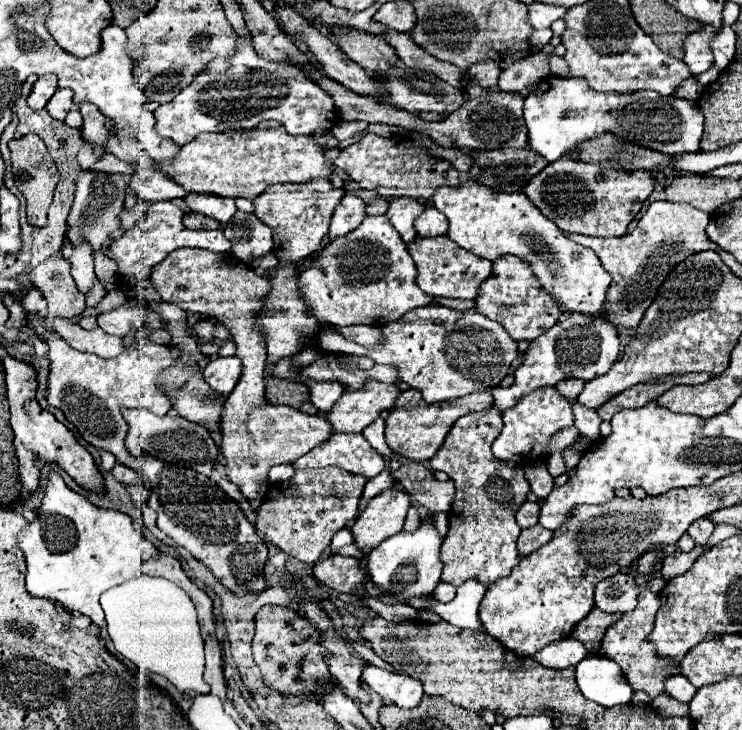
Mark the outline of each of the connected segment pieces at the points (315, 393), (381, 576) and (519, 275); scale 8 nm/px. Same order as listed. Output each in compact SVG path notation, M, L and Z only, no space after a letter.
M303 380L303 382L305 382L305 386L309 388L311 402L313 402L321 412L331 410L331 406L337 402L337 398L339 398L341 392L343 392L343 386L337 384L337 382L331 382L331 380L327 380L325 384L313 384L311 380Z
M431 516L429 522L421 522L421 526L415 532L401 531L389 540L381 542L377 548L373 548L367 556L369 560L369 576L371 580L383 588L385 594L393 594L399 600L409 596L421 596L431 594L433 588L439 582L441 576L441 534L435 528L435 518Z
M501 256L501 260L493 260L493 276L481 284L475 310L489 320L499 322L513 340L535 340L563 314L561 308L553 304L553 296L549 296L549 292L541 292L541 284L537 284L537 278L529 272L529 264L517 260L515 256Z

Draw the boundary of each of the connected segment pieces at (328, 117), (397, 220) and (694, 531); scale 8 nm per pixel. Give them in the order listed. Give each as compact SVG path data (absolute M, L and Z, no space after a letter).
M241 38L233 56L214 58L205 66L205 72L199 72L175 100L161 104L153 114L157 120L155 132L171 138L175 144L185 144L203 132L249 130L261 120L277 120L289 134L311 134L315 128L329 130L335 126L333 100L325 90L287 62L281 64L259 58L253 46Z
M397 198L397 200L389 200L389 210L387 210L387 218L391 220L391 224L395 226L395 230L401 234L401 238L405 242L411 242L415 238L415 228L413 228L413 220L421 214L421 210L425 210L427 206L413 200L413 198Z
M701 518L701 520L695 520L695 522L689 526L689 534L693 536L693 540L695 540L697 544L707 544L709 536L713 534L713 528L715 528L715 524L713 524L711 520Z

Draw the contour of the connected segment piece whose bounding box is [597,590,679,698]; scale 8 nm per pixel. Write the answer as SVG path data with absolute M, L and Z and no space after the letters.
M643 590L639 594L637 608L631 612L625 612L615 624L611 624L611 628L607 628L607 632L599 644L599 652L597 652L597 654L603 654L605 658L615 660L621 666L627 682L635 690L645 690L649 694L649 698L655 698L665 690L663 688L665 678L679 674L679 664L671 664L671 666L665 664L665 660L661 660L661 656L657 656L657 652L653 652L653 644L649 644L649 640L647 640L649 632L653 630L653 620L655 620L657 608L659 608L659 596L653 594L651 590Z

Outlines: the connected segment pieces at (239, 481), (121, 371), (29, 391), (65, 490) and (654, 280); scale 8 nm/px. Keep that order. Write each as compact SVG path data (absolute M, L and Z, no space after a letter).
M181 248L173 254L169 254L161 264L157 264L151 272L151 284L155 292L161 296L163 302L173 302L185 312L199 312L201 316L209 318L215 316L219 322L223 322L229 332L233 334L233 342L237 346L237 356L243 360L243 374L237 384L237 388L227 396L221 416L221 454L225 458L225 470L233 484L239 486L239 490L245 494L245 498L253 504L253 510L257 510L265 496L263 482L267 480L267 472L275 464L287 464L295 462L299 456L309 452L311 448L319 446L323 440L329 438L331 426L321 414L305 414L301 410L289 408L285 405L271 405L265 400L265 338L255 326L255 314L261 310L261 300L269 292L267 276L257 276L255 270L247 264L241 264L233 260L229 254L219 254L211 250L195 250L195 248Z
M7 294L3 298L5 306L9 308L11 316L7 320L7 326L15 326L19 328L23 324L23 320L29 318L29 322L35 326L37 334L41 338L47 340L49 344L49 360L51 360L51 372L49 372L49 394L47 394L47 402L49 406L55 406L59 410L63 410L63 414L67 416L67 420L81 432L83 440L87 440L89 444L93 444L95 448L99 450L105 450L105 452L111 452L115 458L117 458L117 448L125 448L125 436L127 436L127 424L125 424L125 418L121 416L121 408L147 408L149 412L157 414L157 416L165 416L167 410L171 408L171 402L167 400L167 396L159 390L157 386L157 376L173 364L173 360L177 358L177 350L175 348L169 348L169 346L137 346L135 350L133 348L127 348L125 352L121 352L117 358L109 358L109 360L103 360L103 358L97 358L95 354L85 354L85 352L79 352L75 348L71 348L67 342L63 342L61 338L57 338L57 334L45 330L43 326L39 326L39 322L27 312L27 308L21 304L19 296L15 294Z
M5 350L5 356L1 356L1 368L5 368L5 400L9 400L9 414L11 414L11 428L13 428L13 446L17 448L17 470L21 472L21 488L25 488L25 496L31 496L35 490L37 490L37 484L39 484L39 470L47 464L47 462L57 462L77 484L81 484L83 488L87 490L103 490L103 476L99 474L91 454L75 440L75 436L47 410L43 410L37 400L35 400L35 392L37 392L37 370L31 366L31 364L25 364L25 362L19 362L15 360L13 356L7 354Z
M49 472L45 496L37 508L35 520L29 522L17 534L19 548L25 554L27 562L27 590L33 596L49 598L61 602L73 612L81 612L101 628L101 638L105 646L113 650L109 632L105 628L105 614L99 604L99 596L125 582L133 576L163 576L177 586L181 586L197 608L197 618L201 624L203 642L217 642L215 622L211 616L213 602L205 590L195 586L183 572L177 558L161 554L151 542L147 542L131 524L131 518L117 510L105 510L93 506L85 496L73 492L57 472Z
M659 200L659 202L651 202L649 210L641 216L637 228L621 238L593 238L593 236L579 236L579 234L569 238L581 246L591 248L601 260L603 268L613 278L605 302L607 320L613 326L637 328L643 312L657 296L657 288L665 282L667 274L679 262L703 250L717 250L717 244L713 244L705 234L707 224L709 224L707 212L701 212L687 204Z

